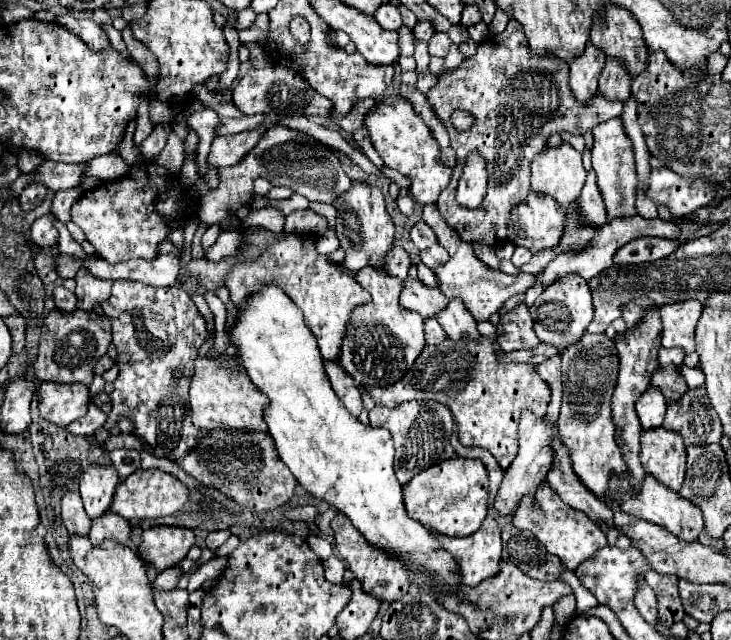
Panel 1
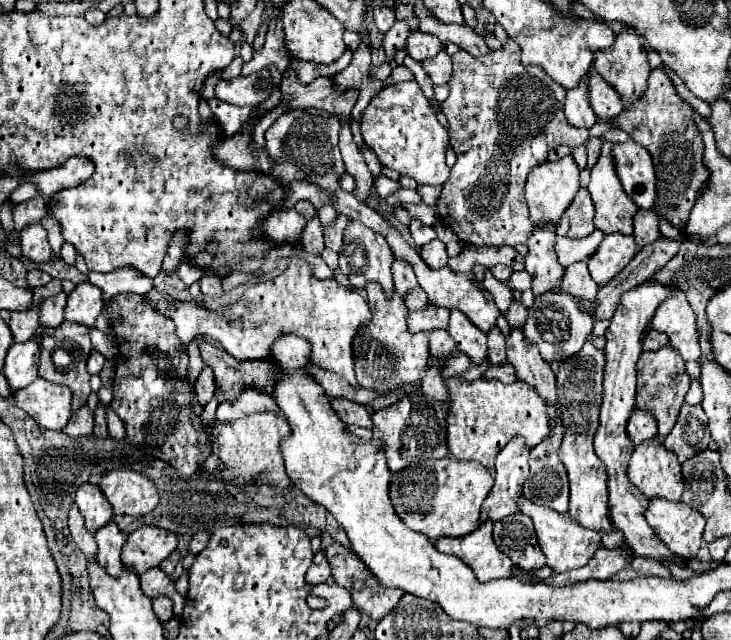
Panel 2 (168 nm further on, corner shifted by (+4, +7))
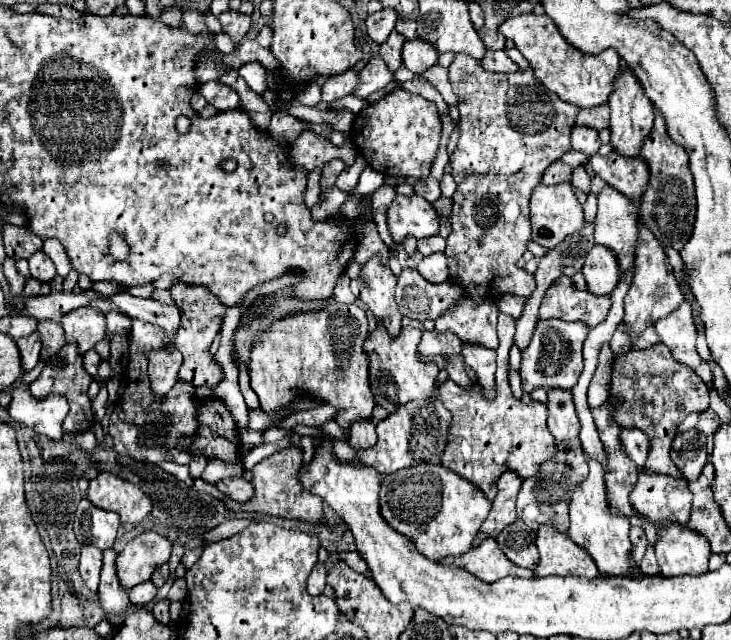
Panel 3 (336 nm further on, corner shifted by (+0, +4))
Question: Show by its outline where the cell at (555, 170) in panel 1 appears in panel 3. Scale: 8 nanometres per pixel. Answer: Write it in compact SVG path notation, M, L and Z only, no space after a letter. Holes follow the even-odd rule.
M570 183L560 185L538 185L530 199L530 225L532 225L532 241L546 249L554 249L564 237L576 233L584 225L584 211L580 201L576 199Z

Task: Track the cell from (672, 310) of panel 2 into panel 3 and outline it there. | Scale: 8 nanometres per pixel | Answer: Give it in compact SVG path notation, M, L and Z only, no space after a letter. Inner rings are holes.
M684 301L676 311L672 311L672 315L658 319L654 327L660 341L672 351L672 357L678 363L690 369L696 369L702 363L696 353L696 327L688 301Z

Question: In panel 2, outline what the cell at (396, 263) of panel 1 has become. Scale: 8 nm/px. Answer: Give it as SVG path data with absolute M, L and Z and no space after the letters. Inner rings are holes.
M396 258L394 264L392 264L392 274L394 274L394 288L398 290L398 294L406 294L406 290L418 286L416 282L416 274L412 270L412 266L402 260L402 258Z

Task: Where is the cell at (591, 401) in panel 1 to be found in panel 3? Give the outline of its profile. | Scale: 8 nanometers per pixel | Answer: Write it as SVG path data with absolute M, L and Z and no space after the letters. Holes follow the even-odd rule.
M588 461L588 465L590 465L588 479L574 489L574 495L570 499L568 535L578 547L582 547L594 559L594 563L602 575L624 575L624 577L640 579L642 571L632 561L632 545L628 539L630 523L624 521L624 517L618 517L610 511L602 467L596 461Z

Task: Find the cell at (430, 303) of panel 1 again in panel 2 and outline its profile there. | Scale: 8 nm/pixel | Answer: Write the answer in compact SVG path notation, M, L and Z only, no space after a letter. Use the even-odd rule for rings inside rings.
M426 304L424 308L416 310L416 312L408 312L408 328L412 332L424 330L430 332L434 328L448 328L448 310L442 306L434 306L434 304Z

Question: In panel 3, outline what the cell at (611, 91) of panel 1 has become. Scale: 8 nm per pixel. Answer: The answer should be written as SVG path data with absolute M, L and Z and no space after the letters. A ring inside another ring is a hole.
M594 107L594 109L582 109L576 115L576 123L580 127L592 127L596 131L608 127L608 107Z

